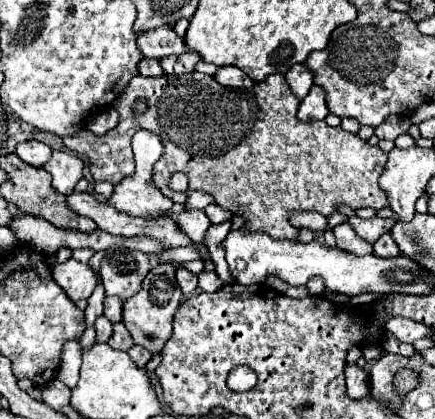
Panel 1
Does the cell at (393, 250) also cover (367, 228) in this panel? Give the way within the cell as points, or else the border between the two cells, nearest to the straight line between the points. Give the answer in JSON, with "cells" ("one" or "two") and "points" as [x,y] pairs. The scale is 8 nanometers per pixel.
{"cells":"two","points":[[374,244],[383,235],[385,235],[385,233],[390,233]]}

